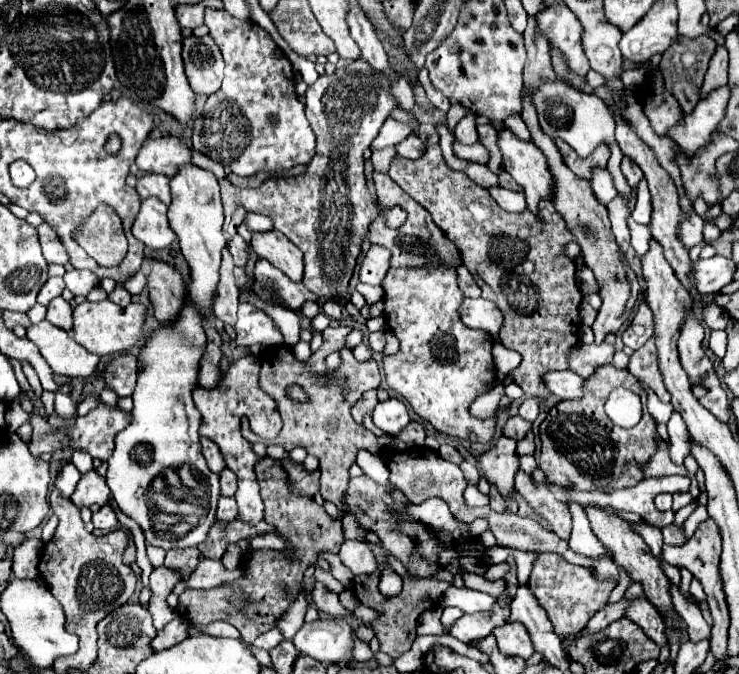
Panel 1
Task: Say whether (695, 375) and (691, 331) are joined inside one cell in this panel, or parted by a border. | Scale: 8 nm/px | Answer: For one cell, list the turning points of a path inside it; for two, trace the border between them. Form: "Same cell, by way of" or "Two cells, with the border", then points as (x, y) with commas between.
Same cell, by way of (692, 361)

